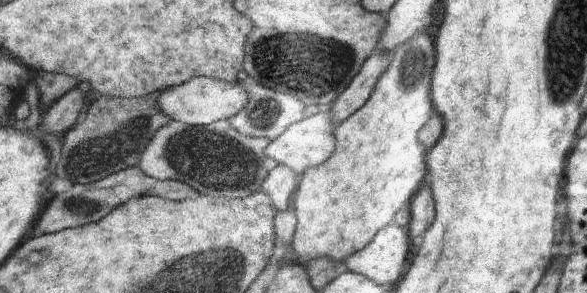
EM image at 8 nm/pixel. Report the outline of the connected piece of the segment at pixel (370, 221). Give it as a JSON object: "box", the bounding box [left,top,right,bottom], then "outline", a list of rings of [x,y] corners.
{"box":[292,31,436,267],"outline":[[[426,31],[406,41],[406,49],[404,45],[398,47],[392,65],[384,74],[384,79],[378,81],[368,103],[334,129],[334,133],[338,133],[338,153],[334,153],[326,165],[300,175],[292,203],[294,213],[298,213],[298,233],[294,233],[292,247],[302,265],[314,258],[330,258],[332,261],[344,259],[338,261],[344,267],[346,259],[365,248],[376,231],[386,227],[404,203],[416,195],[418,185],[426,175],[426,151],[418,141],[418,131],[432,115],[430,77],[436,61],[436,49],[430,36]]]}

